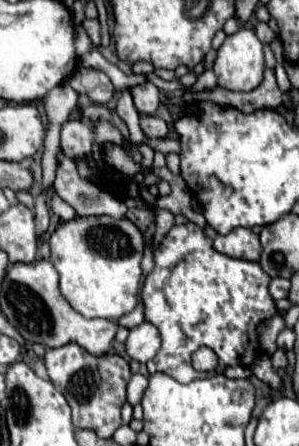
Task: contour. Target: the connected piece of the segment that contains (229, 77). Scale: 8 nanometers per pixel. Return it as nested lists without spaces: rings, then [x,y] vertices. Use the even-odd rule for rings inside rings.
[[[240,28],[236,34],[226,36],[214,62],[218,86],[242,92],[250,92],[260,86],[264,68],[262,42],[248,28]]]

